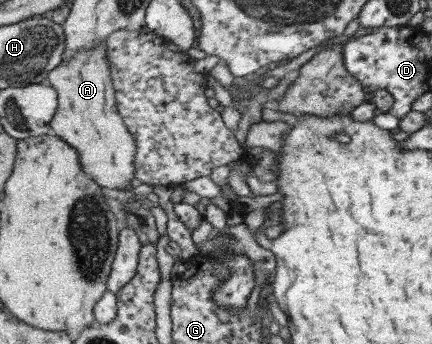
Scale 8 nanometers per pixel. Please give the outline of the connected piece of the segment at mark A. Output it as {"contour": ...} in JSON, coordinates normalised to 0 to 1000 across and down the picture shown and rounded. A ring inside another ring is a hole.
{"contour":[[[234,128],[183,145],[167,169],[141,174],[109,209],[109,247],[127,262],[132,285],[132,317],[113,369],[125,395],[178,442],[192,503],[248,558],[264,567],[266,555],[289,555],[301,573],[292,544],[313,506],[306,465],[313,424],[271,326],[252,198],[245,134]]]}

